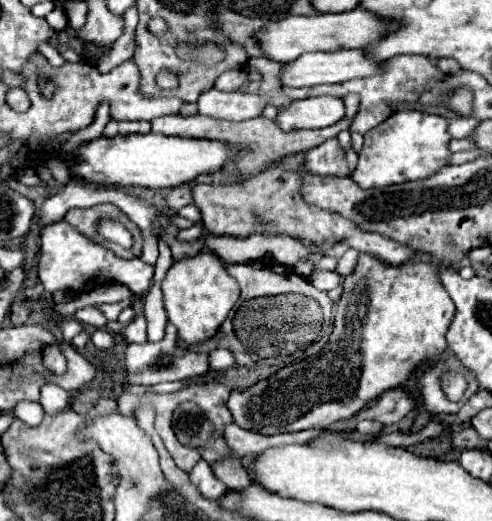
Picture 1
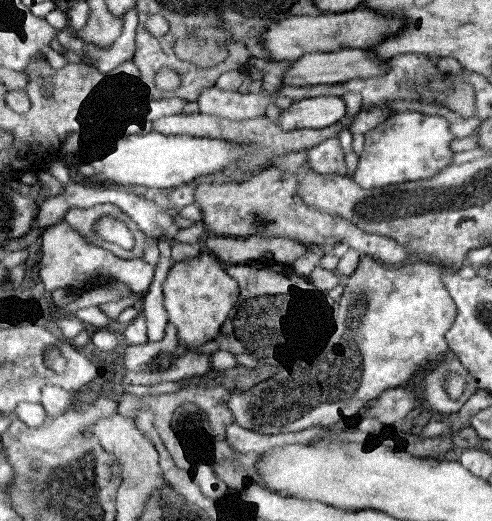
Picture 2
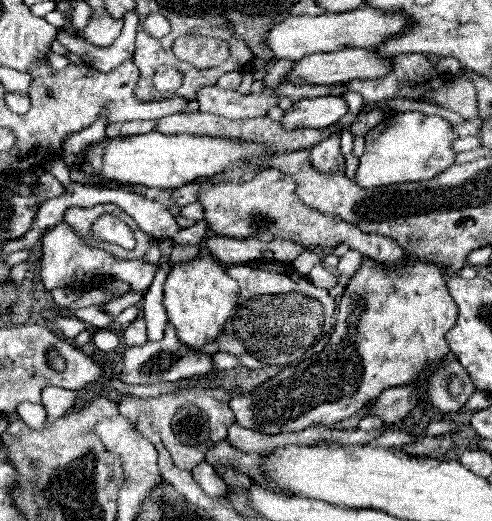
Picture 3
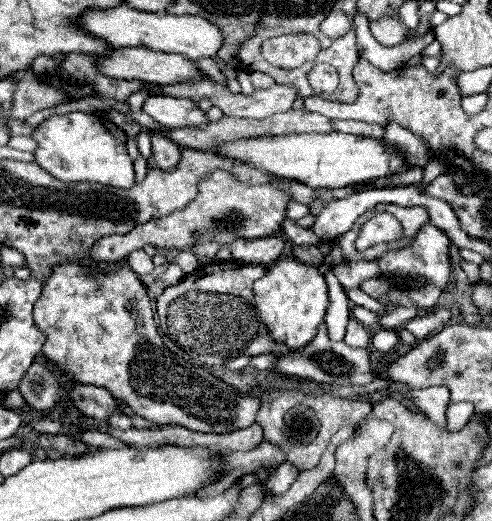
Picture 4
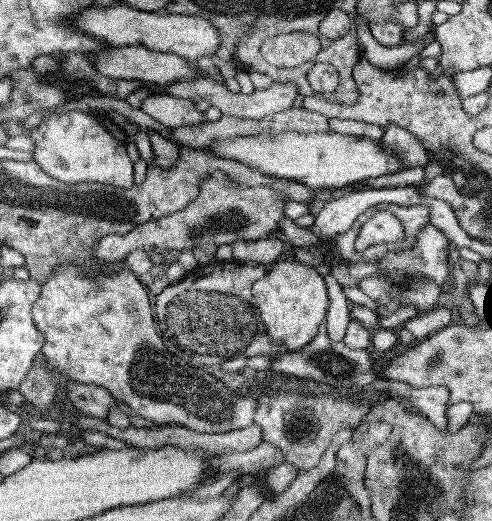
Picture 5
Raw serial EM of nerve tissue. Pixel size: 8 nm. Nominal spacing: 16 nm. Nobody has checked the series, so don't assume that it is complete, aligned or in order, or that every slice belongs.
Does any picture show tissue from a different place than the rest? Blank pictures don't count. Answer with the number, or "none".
none

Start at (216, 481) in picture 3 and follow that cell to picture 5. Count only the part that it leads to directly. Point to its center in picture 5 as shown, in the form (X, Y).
(278, 479)

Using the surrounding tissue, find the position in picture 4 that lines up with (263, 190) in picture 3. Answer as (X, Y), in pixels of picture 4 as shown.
(228, 190)

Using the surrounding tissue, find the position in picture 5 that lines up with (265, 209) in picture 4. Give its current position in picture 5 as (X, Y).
(265, 209)

